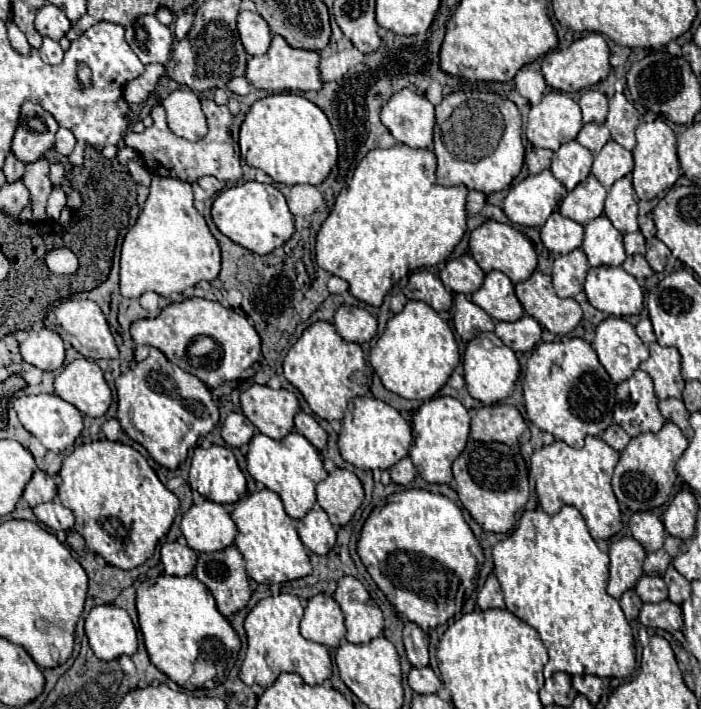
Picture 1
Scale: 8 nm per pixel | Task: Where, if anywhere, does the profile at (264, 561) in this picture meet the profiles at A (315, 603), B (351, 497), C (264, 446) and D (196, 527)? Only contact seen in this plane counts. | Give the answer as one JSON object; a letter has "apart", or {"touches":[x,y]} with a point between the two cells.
{"A":"apart","B":"apart","C":{"touches":[280,501]},"D":{"touches":[236,527]}}

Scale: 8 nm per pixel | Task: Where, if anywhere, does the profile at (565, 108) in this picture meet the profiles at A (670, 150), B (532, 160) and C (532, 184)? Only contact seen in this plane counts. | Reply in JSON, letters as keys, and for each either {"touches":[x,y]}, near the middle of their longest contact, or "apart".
{"A":"apart","B":{"touches":[543,148]},"C":"apart"}

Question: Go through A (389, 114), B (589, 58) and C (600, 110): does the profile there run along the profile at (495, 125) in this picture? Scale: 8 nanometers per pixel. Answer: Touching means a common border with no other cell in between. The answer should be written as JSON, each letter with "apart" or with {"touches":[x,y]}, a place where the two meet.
{"A":{"touches":[433,127]},"B":"apart","C":"apart"}

